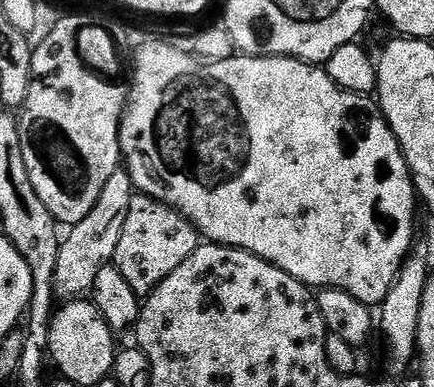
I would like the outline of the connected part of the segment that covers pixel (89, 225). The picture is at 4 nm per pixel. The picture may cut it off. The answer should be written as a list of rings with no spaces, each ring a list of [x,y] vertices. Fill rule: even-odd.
[[[126,169],[115,171],[113,177],[105,181],[105,189],[101,189],[97,205],[93,205],[93,209],[89,209],[85,218],[68,230],[71,231],[68,235],[66,232],[62,236],[55,273],[55,293],[60,300],[74,301],[86,296],[94,288],[99,270],[108,266],[115,258],[117,241],[121,241],[121,229],[125,225],[129,205],[136,194],[133,181]]]

